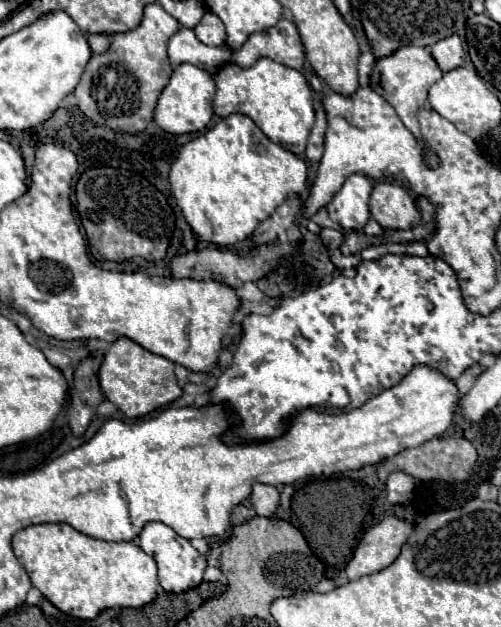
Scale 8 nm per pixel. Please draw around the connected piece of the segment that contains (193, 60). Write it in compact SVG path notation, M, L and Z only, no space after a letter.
M180 27L180 31L168 43L168 57L170 63L176 67L180 63L190 63L208 73L218 73L230 61L230 49L222 47L208 47L194 35L192 29Z

